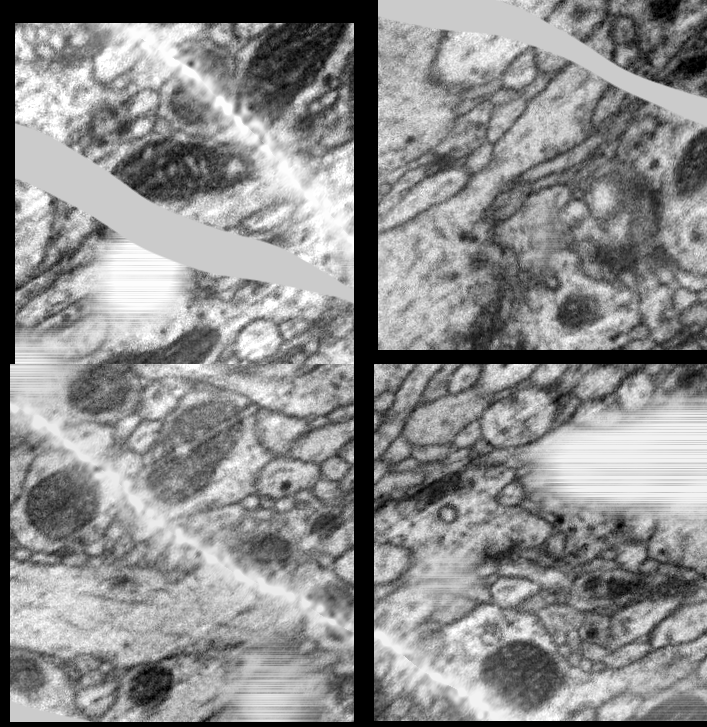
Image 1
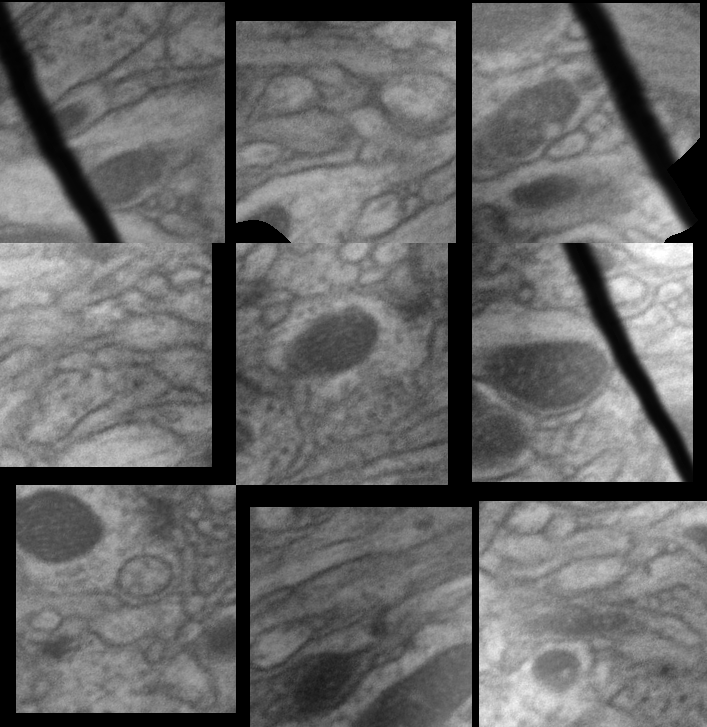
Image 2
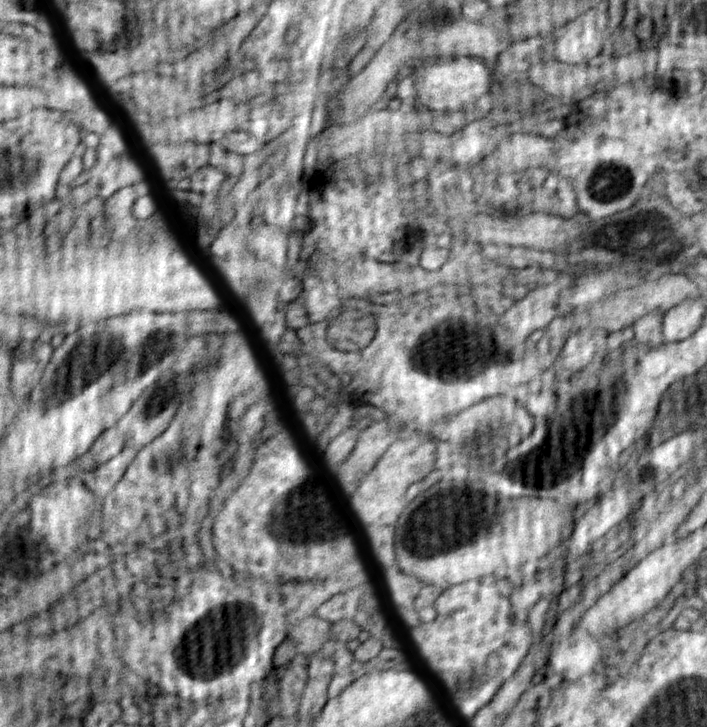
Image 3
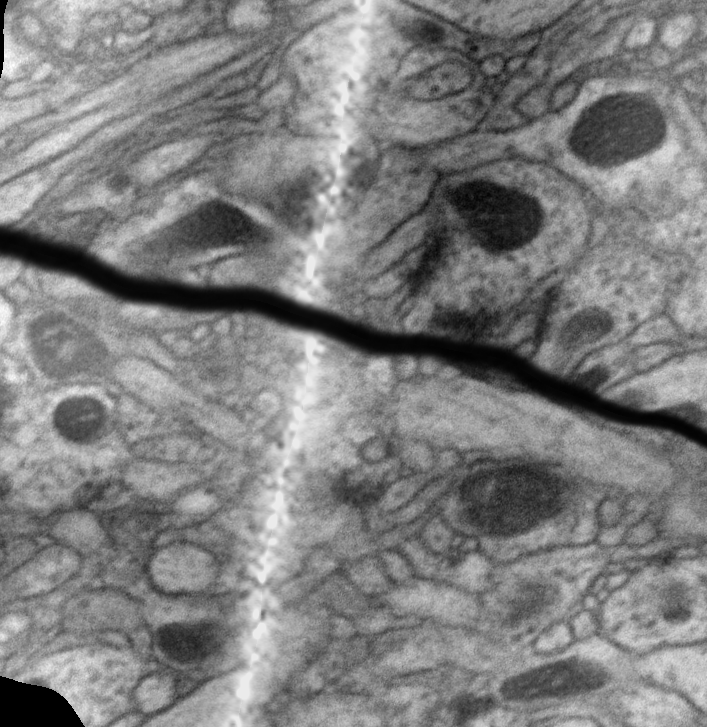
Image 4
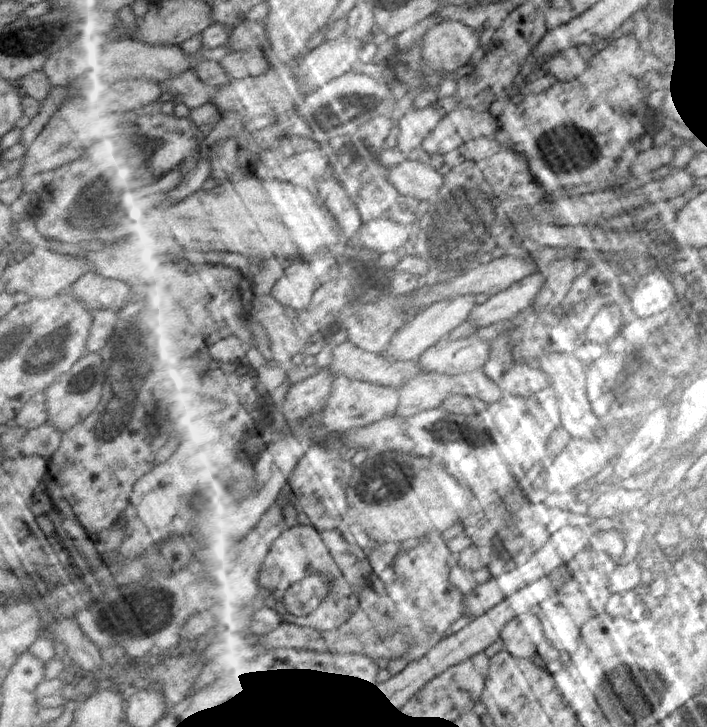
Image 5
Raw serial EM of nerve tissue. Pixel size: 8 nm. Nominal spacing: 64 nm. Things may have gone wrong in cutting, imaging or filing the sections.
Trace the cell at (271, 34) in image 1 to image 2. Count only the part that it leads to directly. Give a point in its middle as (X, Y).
(405, 702)

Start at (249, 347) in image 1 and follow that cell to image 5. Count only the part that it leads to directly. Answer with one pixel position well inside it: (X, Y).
(520, 637)

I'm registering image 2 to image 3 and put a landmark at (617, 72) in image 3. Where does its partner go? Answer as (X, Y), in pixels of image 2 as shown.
(260, 51)

